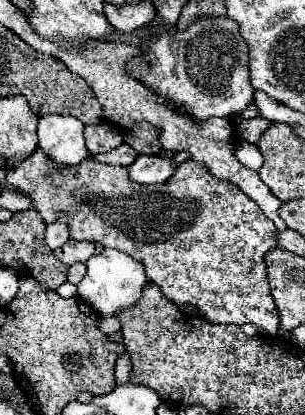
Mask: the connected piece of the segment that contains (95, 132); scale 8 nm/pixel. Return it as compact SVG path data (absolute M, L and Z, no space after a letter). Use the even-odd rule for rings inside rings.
M99 123L99 125L87 125L85 127L85 141L91 155L111 151L123 143L121 131L117 131L111 123Z

